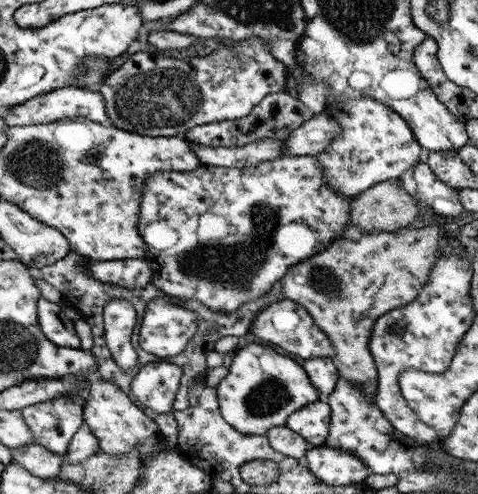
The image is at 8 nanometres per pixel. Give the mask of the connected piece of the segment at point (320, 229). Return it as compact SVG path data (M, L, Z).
M284 155L274 161L263 162L257 167L247 169L202 165L193 171L167 171L149 175L143 182L138 231L147 246L144 258L151 264L152 271L155 273L152 283L157 289L161 289L166 296L201 301L211 311L237 311L243 303L261 298L261 295L266 295L271 291L273 283L280 281L293 265L315 257L321 251L327 250L338 238L341 238L346 231L345 227L348 227L351 211L352 201L345 199L328 183L315 155Z

